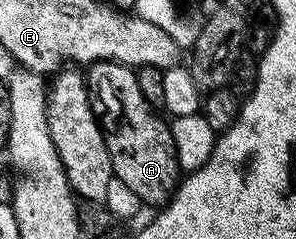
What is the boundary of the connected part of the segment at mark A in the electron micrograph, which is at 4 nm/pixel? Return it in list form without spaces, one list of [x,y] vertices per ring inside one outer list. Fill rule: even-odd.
[[[115,61],[94,62],[87,70],[87,85],[89,88],[89,103],[95,112],[98,124],[101,126],[107,144],[107,152],[111,156],[113,177],[123,180],[123,183],[127,184],[131,192],[135,192],[135,196],[146,207],[164,207],[172,200],[173,194],[177,191],[183,171],[181,165],[177,163],[175,140],[173,139],[170,123],[168,121],[164,122],[157,115],[160,113],[143,96],[143,92],[139,92],[136,69]]]

